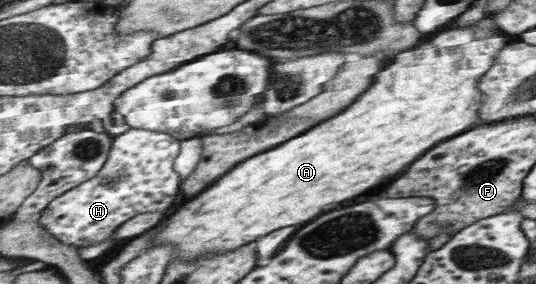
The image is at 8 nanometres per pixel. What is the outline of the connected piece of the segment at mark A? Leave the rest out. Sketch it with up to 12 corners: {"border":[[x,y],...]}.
{"border":[[514,37],[398,53],[350,109],[226,173],[154,243],[304,225],[478,125]]}

